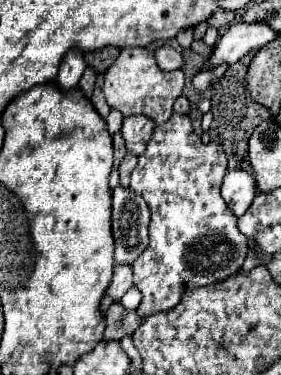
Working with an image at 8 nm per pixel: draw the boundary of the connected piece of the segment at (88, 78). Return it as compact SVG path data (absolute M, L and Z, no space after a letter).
M87 66L87 68L85 68L83 78L79 80L79 88L81 88L81 90L85 90L85 94L87 94L87 96L91 96L91 94L93 94L95 78L97 78L97 72L95 72L91 66Z

